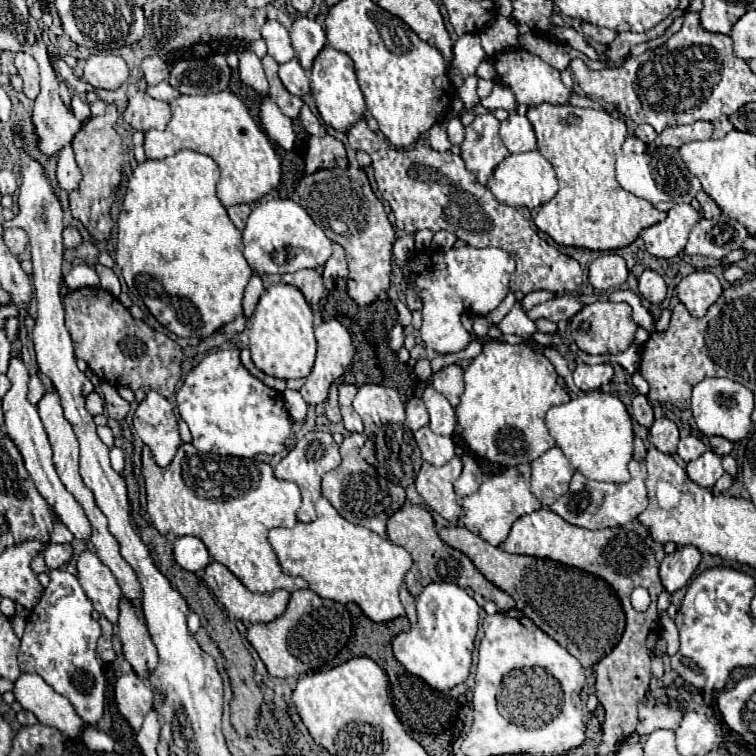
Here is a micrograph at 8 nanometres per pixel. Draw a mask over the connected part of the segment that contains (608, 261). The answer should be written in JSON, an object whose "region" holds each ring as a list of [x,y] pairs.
{"region":[[[613,252],[601,254],[589,266],[589,282],[597,290],[617,288],[627,280],[627,266],[625,260]]]}

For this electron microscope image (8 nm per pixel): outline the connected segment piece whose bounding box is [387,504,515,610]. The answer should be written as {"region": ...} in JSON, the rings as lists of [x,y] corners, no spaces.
{"region":[[[405,504],[403,508],[399,508],[387,520],[387,536],[389,536],[389,540],[393,544],[403,546],[411,554],[411,558],[413,558],[413,566],[411,566],[411,570],[405,576],[405,586],[407,586],[407,590],[409,590],[411,596],[417,596],[431,582],[453,582],[453,584],[457,584],[461,588],[471,588],[473,592],[485,596],[487,600],[493,600],[499,610],[511,610],[511,608],[515,608],[515,600],[509,594],[505,594],[497,586],[495,586],[495,592],[493,592],[493,584],[473,566],[473,562],[463,552],[447,546],[437,536],[433,518],[431,518],[429,510],[425,510],[423,506]]]}

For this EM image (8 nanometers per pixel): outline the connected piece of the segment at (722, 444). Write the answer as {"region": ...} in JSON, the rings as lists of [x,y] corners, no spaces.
{"region":[[[711,436],[709,438],[709,444],[711,444],[711,450],[717,454],[717,456],[725,456],[733,450],[733,442],[721,438],[721,436]]]}

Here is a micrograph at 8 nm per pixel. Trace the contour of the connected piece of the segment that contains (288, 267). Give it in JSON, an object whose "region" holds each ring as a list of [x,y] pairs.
{"region":[[[269,200],[259,202],[243,230],[245,260],[251,270],[261,274],[287,274],[303,268],[319,268],[331,256],[331,240],[311,220],[311,216],[293,200]]]}

